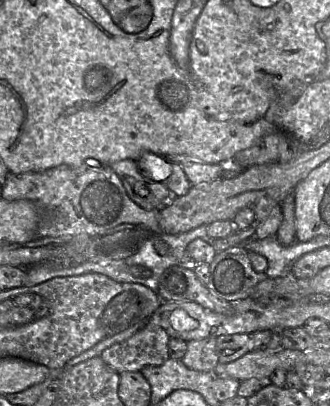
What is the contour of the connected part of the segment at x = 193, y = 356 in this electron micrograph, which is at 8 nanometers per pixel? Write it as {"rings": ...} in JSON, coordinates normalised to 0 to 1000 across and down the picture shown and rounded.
{"rings":[[[648,828],[576,837],[548,887],[582,911],[642,919],[664,894],[655,847],[658,830]]]}

